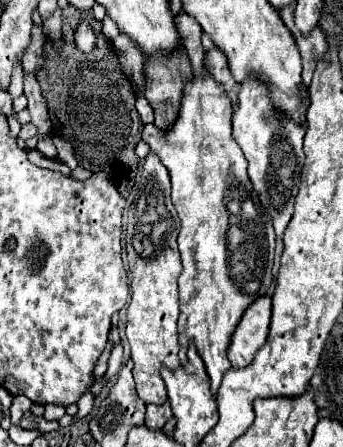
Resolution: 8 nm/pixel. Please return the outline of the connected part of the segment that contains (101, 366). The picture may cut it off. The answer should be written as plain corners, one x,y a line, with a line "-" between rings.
108,342
106,348
104,348
104,352
102,352
102,356
98,358
98,362
96,362
96,370
94,370
94,378
96,378
96,380
98,380
100,376
104,376
104,372
108,370
108,358
110,358
112,348
114,348
114,344

